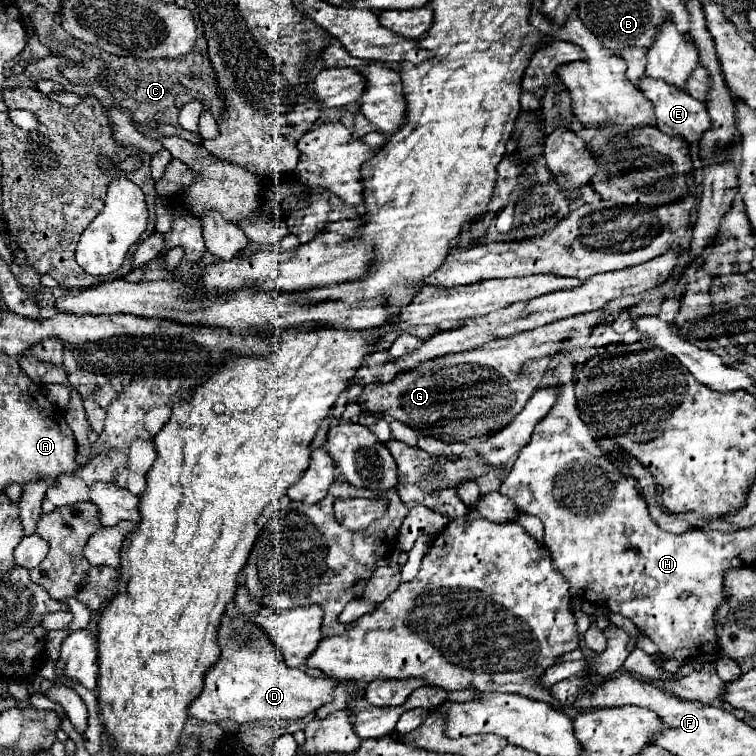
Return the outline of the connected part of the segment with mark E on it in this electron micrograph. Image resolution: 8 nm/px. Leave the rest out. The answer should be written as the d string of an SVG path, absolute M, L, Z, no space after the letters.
M644 78L644 86L640 86L644 96L652 102L654 112L656 112L656 120L658 120L658 128L668 134L668 136L680 136L684 138L688 144L700 142L702 134L710 128L710 116L706 110L706 104L698 102L696 98L692 98L688 92L676 90L674 86L668 86L660 80L654 78Z

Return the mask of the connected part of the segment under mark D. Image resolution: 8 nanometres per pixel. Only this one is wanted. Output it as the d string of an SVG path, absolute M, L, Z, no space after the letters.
M236 616L236 618L222 618L222 658L220 662L208 670L204 688L200 696L190 704L190 716L204 720L204 722L220 722L220 720L234 720L238 724L246 722L270 722L270 720L296 720L304 718L310 712L316 712L320 706L332 702L336 680L330 676L310 678L302 668L288 668L280 648L272 642L272 638L252 622L250 616Z

